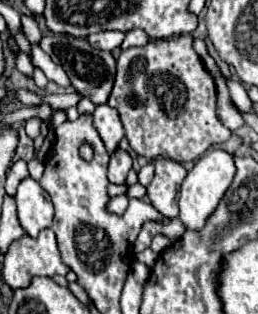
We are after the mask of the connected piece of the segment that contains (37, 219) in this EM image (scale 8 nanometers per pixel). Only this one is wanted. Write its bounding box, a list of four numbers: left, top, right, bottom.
[16,177,54,237]

